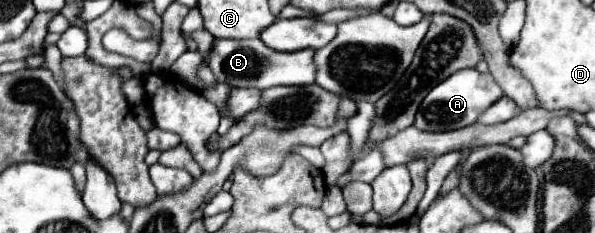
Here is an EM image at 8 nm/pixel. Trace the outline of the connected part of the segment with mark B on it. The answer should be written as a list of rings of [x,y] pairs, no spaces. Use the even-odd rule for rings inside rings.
[[[216,40],[208,56],[212,72],[228,86],[266,90],[272,86],[302,86],[316,82],[312,48],[298,52],[274,52],[272,48],[266,48],[262,40]]]

